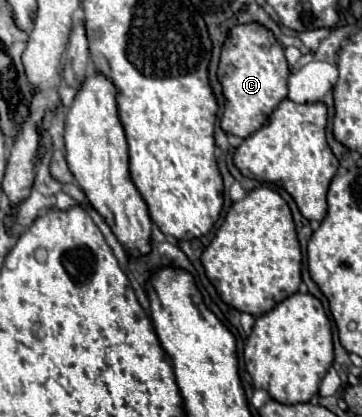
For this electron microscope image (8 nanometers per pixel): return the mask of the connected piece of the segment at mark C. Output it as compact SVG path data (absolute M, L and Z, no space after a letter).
M260 23L234 27L222 47L218 67L218 79L226 97L224 115L220 119L222 129L238 137L248 137L258 127L262 127L268 115L276 109L276 105L286 99L288 75L290 69L284 57L284 47L278 43L270 29Z

